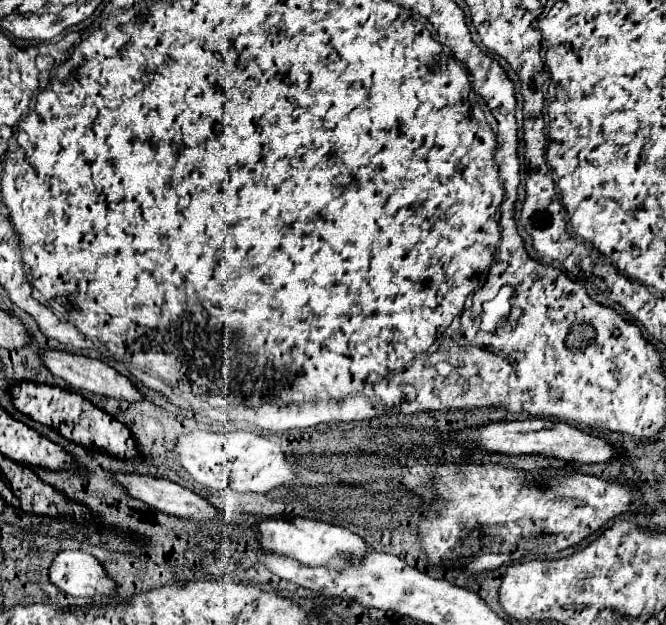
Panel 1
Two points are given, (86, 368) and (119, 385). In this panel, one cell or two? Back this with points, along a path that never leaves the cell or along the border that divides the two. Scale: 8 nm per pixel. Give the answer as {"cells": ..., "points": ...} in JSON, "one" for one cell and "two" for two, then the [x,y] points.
{"cells":"one","points":[[109,386]]}

